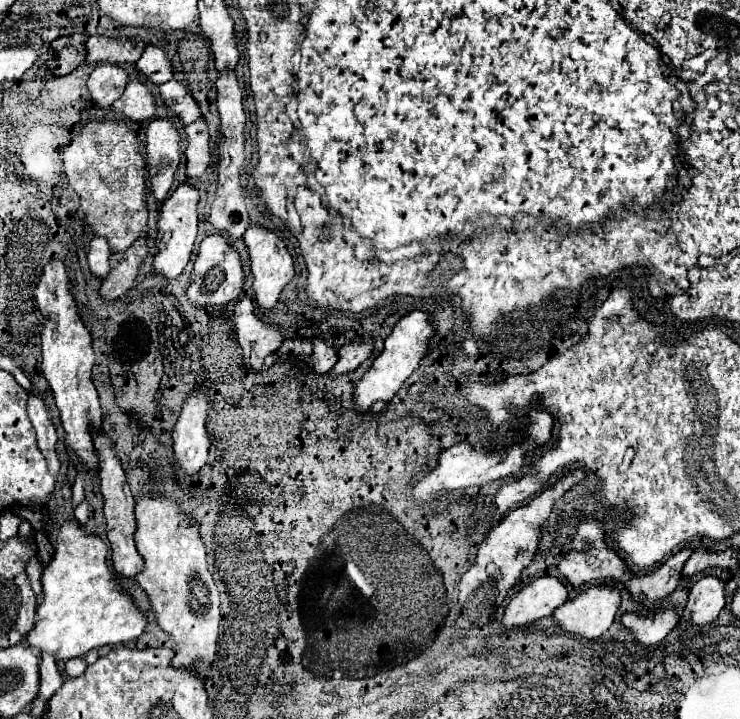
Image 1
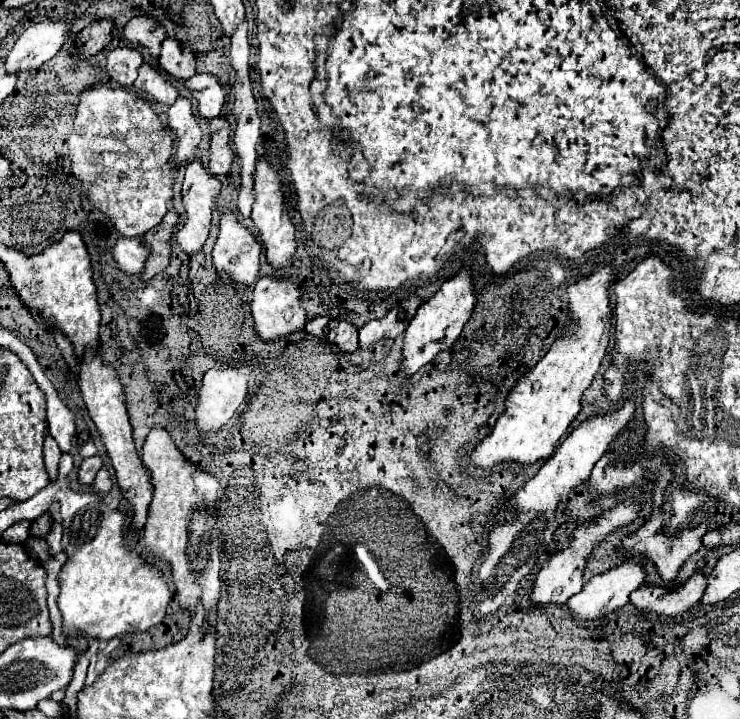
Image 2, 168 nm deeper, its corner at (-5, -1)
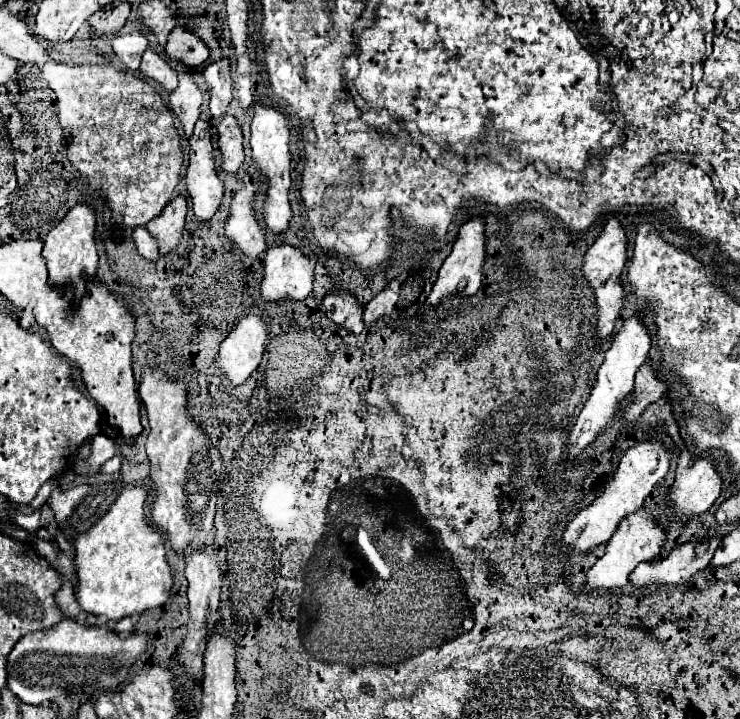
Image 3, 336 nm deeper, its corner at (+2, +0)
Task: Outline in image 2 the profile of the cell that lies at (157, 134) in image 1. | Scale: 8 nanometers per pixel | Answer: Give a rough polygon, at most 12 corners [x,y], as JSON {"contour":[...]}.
{"contour":[[186,97],[168,109],[176,135],[174,163],[194,155],[202,139],[198,117]]}

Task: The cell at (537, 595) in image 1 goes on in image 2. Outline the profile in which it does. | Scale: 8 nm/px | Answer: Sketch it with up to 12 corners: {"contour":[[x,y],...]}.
{"contour":[[626,501],[580,525],[540,569],[532,605],[564,605],[584,587],[586,557],[638,517]]}

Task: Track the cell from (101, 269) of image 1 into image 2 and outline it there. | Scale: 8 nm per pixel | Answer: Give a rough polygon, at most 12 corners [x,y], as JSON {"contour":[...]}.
{"contour":[[120,237],[112,257],[120,271],[136,275],[148,257],[142,237]]}

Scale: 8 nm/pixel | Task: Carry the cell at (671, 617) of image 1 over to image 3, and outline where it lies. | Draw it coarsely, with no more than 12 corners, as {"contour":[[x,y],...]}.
{"contour":[[721,538],[683,542],[639,564],[635,586],[687,584],[711,564]]}

